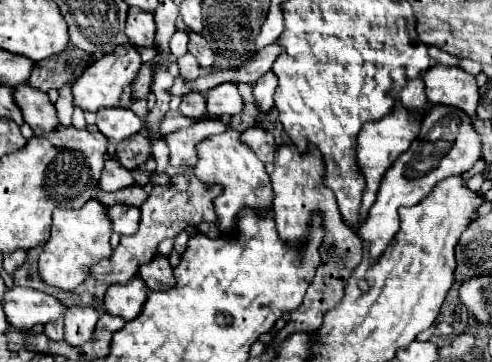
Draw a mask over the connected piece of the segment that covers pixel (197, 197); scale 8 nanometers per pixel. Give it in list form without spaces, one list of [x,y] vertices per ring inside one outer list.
[[[186,171],[184,175],[172,177],[172,183],[168,187],[152,187],[148,199],[144,201],[142,209],[142,221],[140,229],[132,237],[121,237],[118,247],[113,249],[111,257],[106,261],[108,265],[92,265],[88,269],[88,275],[104,281],[104,283],[128,283],[130,279],[136,277],[138,267],[142,263],[148,263],[156,255],[156,247],[164,237],[176,237],[180,231],[184,231],[190,225],[198,225],[202,221],[206,223],[216,223],[216,213],[214,213],[214,197],[220,193],[218,187],[208,189],[192,171]]]

